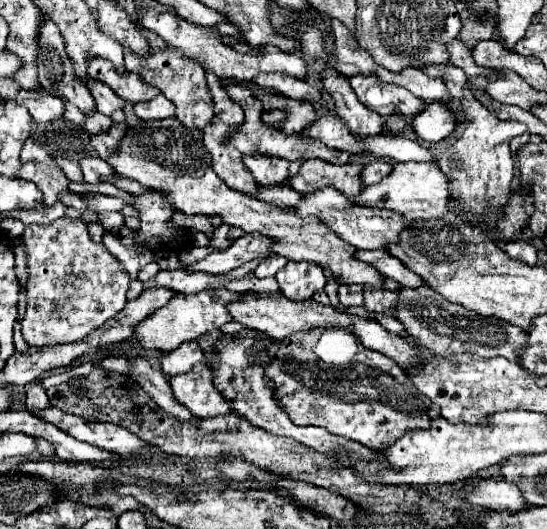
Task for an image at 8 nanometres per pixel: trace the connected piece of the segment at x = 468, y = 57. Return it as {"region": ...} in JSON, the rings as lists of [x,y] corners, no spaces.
{"region":[[[454,38],[450,44],[446,44],[446,50],[448,50],[448,56],[450,56],[448,62],[450,62],[452,66],[462,68],[468,78],[478,78],[478,76],[488,76],[488,74],[490,74],[490,70],[480,68],[480,66],[474,62],[470,48],[468,48],[460,38]]]}

